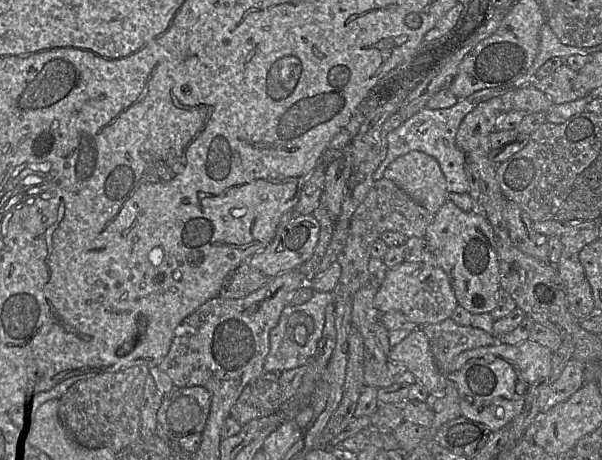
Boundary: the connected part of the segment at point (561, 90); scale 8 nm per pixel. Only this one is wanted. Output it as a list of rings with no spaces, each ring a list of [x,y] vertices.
[[[563,64],[544,78],[534,78],[529,84],[547,94],[554,105],[564,104],[579,99],[573,88],[577,72]]]

